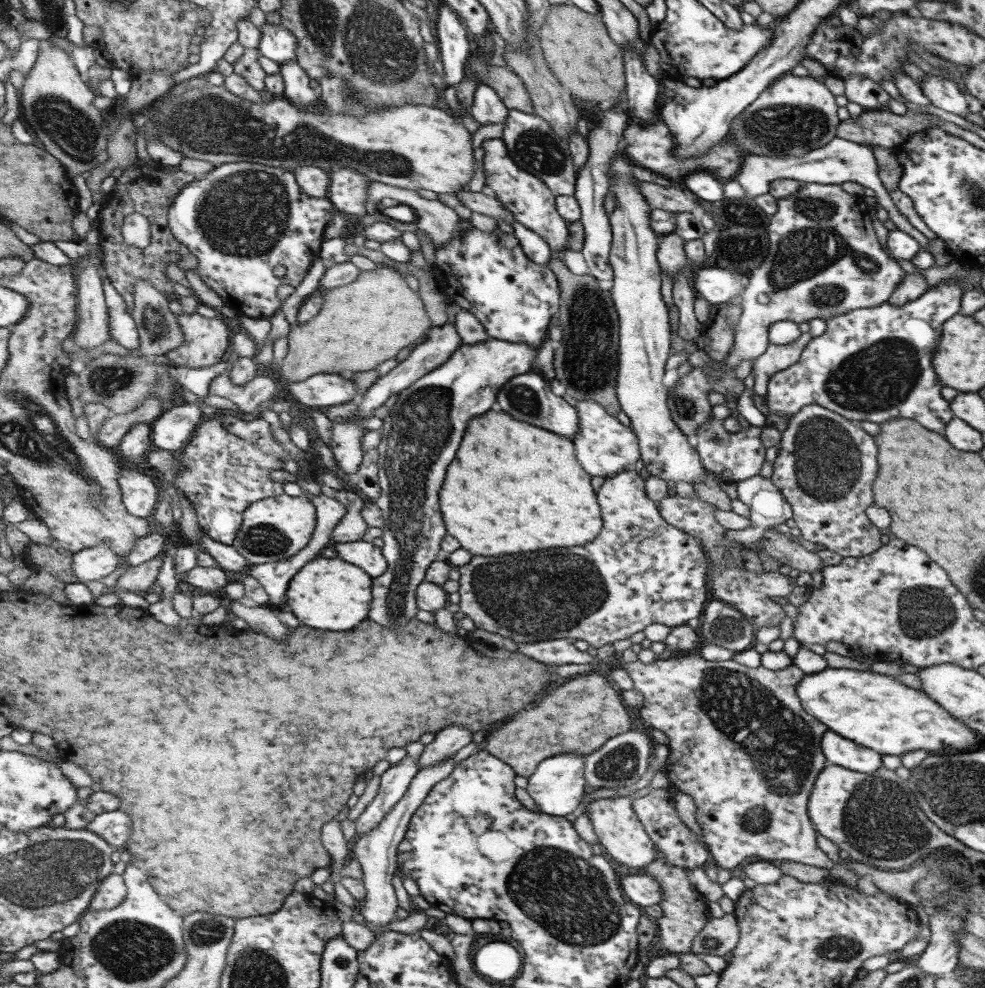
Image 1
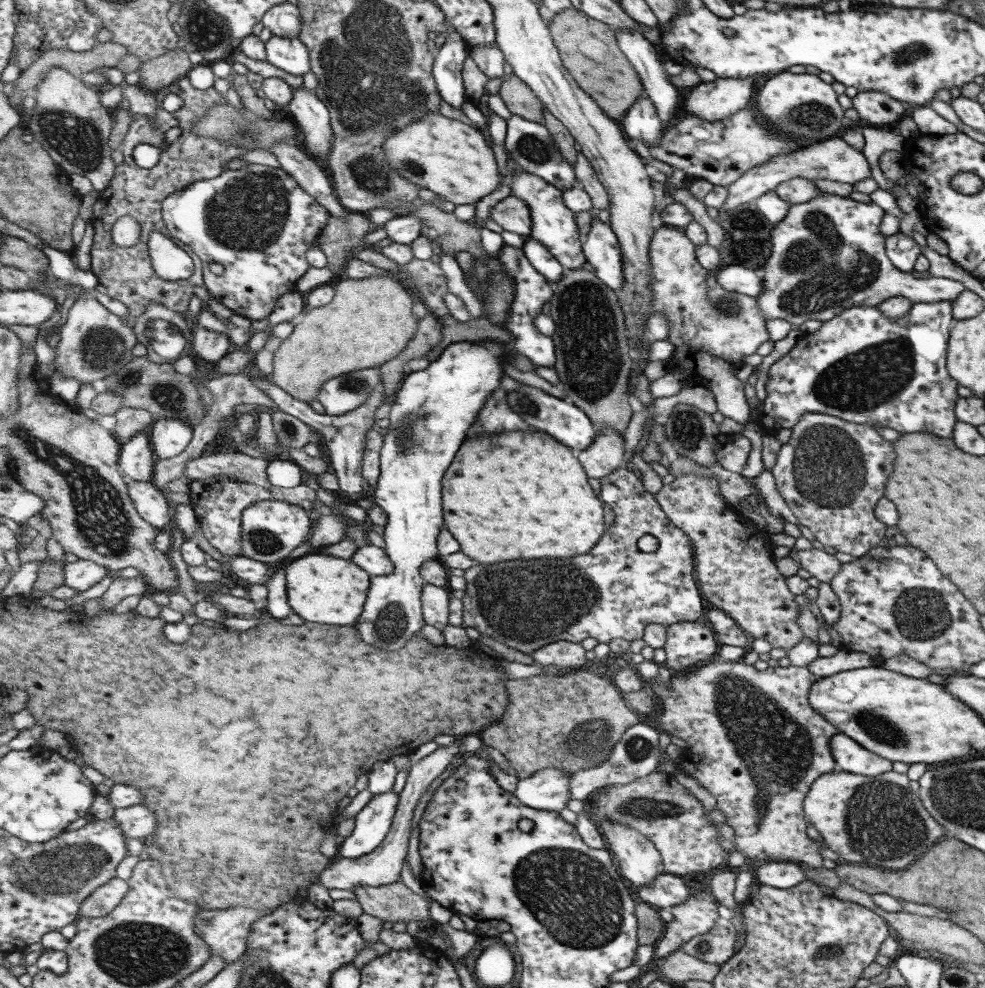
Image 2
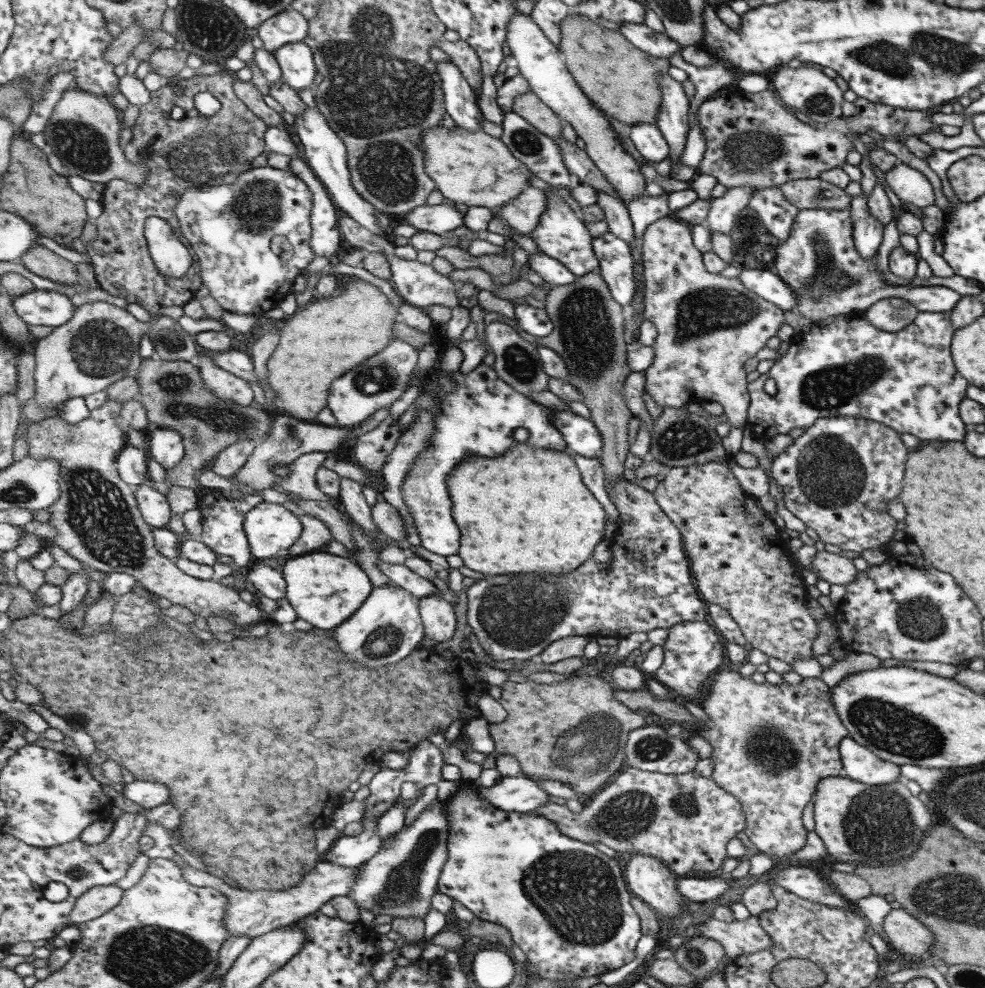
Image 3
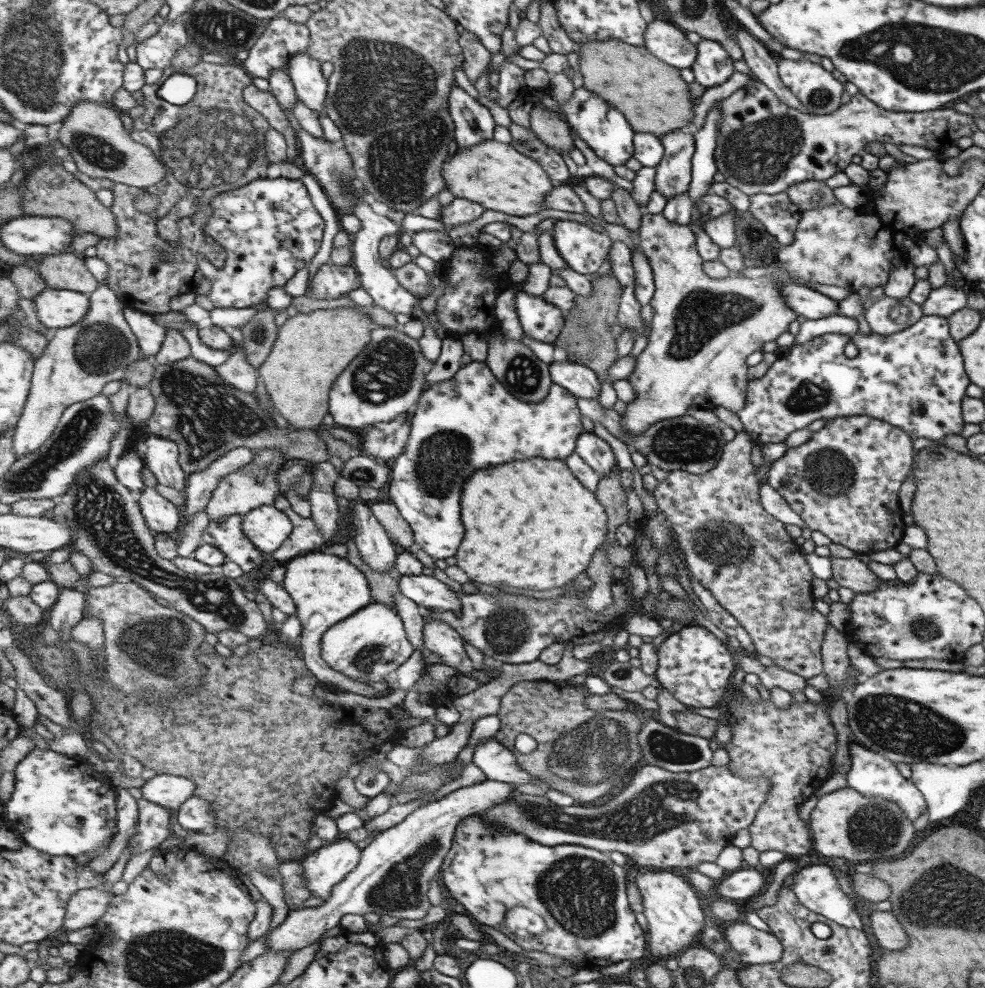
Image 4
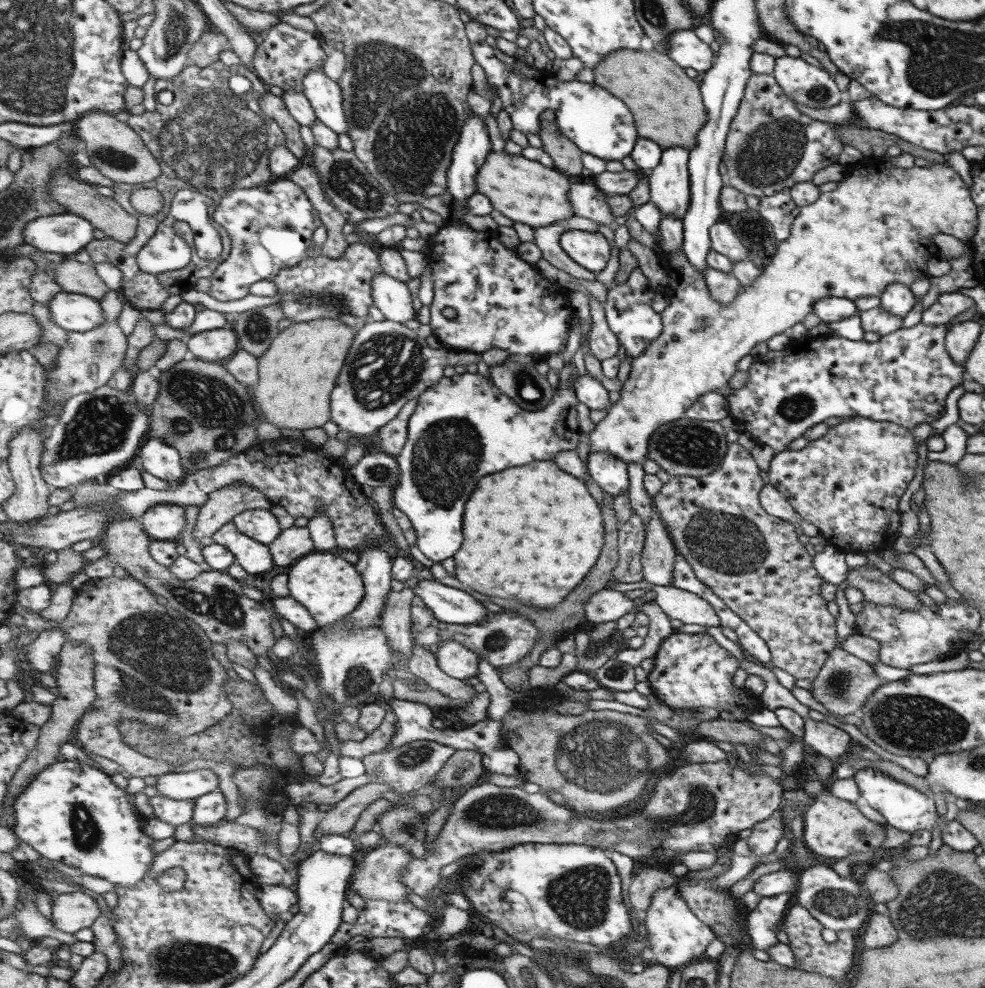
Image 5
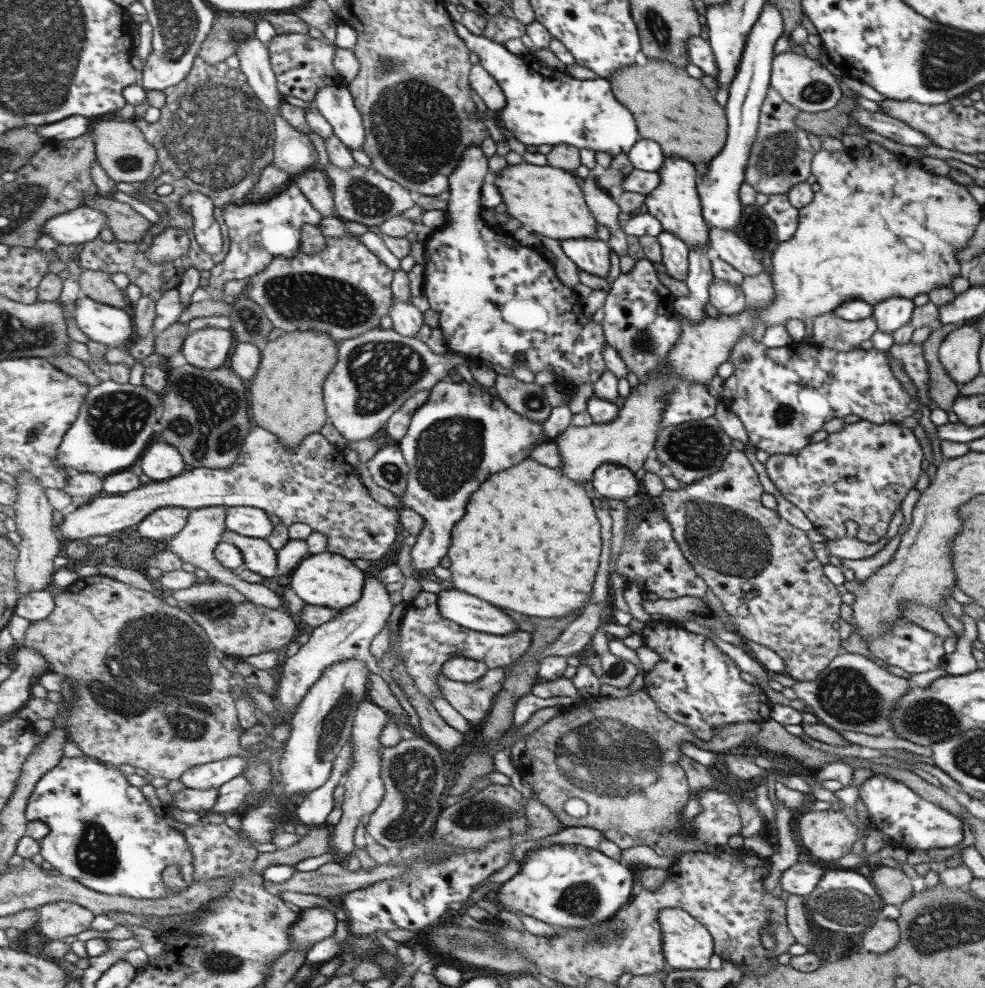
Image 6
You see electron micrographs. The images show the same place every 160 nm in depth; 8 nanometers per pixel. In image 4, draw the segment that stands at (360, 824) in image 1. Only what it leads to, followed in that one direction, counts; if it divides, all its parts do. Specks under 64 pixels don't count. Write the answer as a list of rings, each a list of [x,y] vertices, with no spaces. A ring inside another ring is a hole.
[[[346,838],[309,853],[301,863],[306,870],[306,883],[312,896],[327,902],[333,888],[361,862],[362,854],[358,843]]]

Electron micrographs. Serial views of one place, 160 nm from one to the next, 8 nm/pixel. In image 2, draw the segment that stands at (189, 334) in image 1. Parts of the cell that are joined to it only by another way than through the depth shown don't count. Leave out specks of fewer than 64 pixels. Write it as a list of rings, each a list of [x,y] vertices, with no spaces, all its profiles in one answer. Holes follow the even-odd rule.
[[[196,321],[192,323],[193,358],[207,365],[214,365],[231,353],[233,345],[229,336],[221,332],[207,330]]]

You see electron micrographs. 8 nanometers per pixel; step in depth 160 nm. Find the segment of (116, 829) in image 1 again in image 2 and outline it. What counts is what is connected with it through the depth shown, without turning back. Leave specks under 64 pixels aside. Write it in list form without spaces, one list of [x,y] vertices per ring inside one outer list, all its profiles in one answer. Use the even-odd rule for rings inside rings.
[[[144,804],[118,808],[111,819],[120,822],[129,839],[145,841],[157,830],[156,814]]]

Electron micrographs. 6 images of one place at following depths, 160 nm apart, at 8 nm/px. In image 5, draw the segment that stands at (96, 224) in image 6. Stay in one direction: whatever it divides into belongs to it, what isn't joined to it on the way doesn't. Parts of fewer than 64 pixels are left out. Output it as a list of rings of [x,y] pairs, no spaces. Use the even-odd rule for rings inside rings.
[[[62,213],[29,222],[23,235],[27,245],[42,253],[73,257],[95,240],[95,226],[83,217]]]

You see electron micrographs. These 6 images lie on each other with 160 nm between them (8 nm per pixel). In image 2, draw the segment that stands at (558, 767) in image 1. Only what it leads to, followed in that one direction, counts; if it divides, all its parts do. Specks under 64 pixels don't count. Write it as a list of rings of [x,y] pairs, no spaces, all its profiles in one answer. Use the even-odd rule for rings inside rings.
[[[539,770],[531,778],[519,780],[516,797],[527,806],[549,812],[565,808],[570,799],[569,778],[565,770]]]

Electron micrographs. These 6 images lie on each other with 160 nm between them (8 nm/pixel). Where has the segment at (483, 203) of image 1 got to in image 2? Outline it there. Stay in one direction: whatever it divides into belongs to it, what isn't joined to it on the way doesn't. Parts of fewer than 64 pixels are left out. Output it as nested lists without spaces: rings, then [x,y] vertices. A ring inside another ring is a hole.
[[[514,194],[492,208],[491,220],[494,220],[503,230],[516,233],[523,238],[533,235],[531,209],[522,198]]]

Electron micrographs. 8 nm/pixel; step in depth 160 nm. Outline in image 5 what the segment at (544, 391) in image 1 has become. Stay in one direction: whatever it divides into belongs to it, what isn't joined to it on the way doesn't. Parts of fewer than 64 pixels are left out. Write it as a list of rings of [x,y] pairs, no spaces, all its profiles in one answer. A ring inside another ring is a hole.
[[[591,451],[586,462],[589,476],[605,494],[615,497],[628,492],[626,464],[620,458],[603,451]]]

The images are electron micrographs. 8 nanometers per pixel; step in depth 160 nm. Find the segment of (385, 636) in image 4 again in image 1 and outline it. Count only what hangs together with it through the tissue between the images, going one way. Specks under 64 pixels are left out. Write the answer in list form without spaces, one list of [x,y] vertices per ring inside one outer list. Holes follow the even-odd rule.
[[[489,338],[485,342],[462,343],[447,363],[423,376],[413,386],[402,390],[389,415],[384,418],[385,424],[381,429],[382,439],[377,444],[377,449],[380,451],[382,491],[381,497],[375,500],[375,504],[382,510],[385,519],[381,538],[384,543],[382,550],[385,558],[388,559],[388,569],[385,574],[372,580],[374,599],[369,613],[369,618],[380,625],[399,630],[401,625],[407,625],[417,616],[420,609],[417,602],[417,589],[426,580],[428,568],[437,561],[442,551],[442,542],[449,535],[440,506],[440,492],[445,482],[447,468],[457,456],[469,420],[489,412],[511,379],[536,369],[537,354],[539,352],[527,344],[513,344],[501,339]]]

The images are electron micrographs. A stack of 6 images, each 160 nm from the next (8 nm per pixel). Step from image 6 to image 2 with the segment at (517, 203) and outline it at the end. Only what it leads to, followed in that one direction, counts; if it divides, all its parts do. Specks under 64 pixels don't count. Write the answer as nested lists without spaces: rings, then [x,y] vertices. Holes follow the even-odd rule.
[[[433,111],[392,134],[384,142],[386,160],[393,171],[455,205],[473,204],[495,193],[501,184],[499,166],[481,129]]]

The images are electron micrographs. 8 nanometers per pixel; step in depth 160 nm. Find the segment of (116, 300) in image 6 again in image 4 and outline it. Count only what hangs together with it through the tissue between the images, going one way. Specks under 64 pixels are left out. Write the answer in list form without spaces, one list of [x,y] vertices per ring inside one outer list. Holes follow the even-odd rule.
[[[75,253],[45,255],[43,260],[36,265],[50,288],[59,291],[74,291],[81,293],[96,293],[100,283],[88,268],[84,258],[79,258]]]

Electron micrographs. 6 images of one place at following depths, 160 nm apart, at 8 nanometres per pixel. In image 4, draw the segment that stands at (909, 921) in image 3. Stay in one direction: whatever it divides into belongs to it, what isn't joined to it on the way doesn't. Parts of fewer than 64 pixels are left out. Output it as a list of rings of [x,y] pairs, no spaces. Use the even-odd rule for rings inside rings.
[[[874,909],[870,914],[871,932],[877,944],[885,950],[902,950],[907,946],[908,936],[891,911]]]

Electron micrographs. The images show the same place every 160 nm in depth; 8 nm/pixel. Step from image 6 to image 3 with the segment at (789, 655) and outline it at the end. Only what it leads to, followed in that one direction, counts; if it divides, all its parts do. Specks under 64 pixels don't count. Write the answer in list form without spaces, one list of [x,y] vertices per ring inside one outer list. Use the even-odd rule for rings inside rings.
[[[726,462],[673,467],[664,473],[652,496],[663,514],[680,532],[690,575],[699,597],[726,610],[740,628],[746,642],[768,657],[778,658],[788,665],[795,659],[815,657],[811,645],[818,626],[803,607],[809,596],[806,585],[801,580],[800,570],[793,553],[788,549],[788,543],[780,537],[780,530],[767,513],[757,509],[758,500],[740,489]]]

